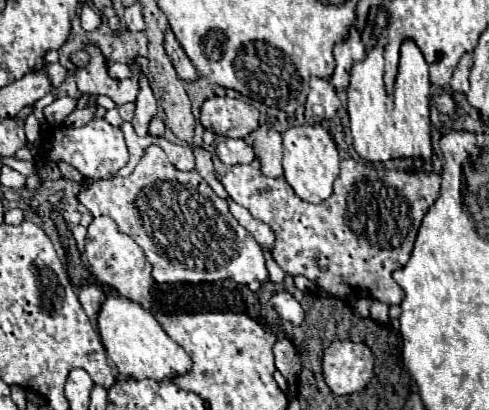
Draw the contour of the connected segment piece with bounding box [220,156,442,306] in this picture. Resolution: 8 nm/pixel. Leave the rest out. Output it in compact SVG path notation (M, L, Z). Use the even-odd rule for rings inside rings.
M256 156L250 164L232 166L222 178L222 186L230 198L248 208L248 212L266 222L276 232L276 244L272 250L274 260L288 276L306 276L310 282L320 286L332 296L344 298L350 294L360 294L376 298L388 306L400 304L404 298L402 288L394 282L392 272L402 268L414 246L416 232L428 208L440 194L440 174L428 170L388 170L370 162L356 162L352 158L342 160L342 170L334 180L334 192L322 204L310 204L296 196L284 178L266 178L260 172L260 158Z

